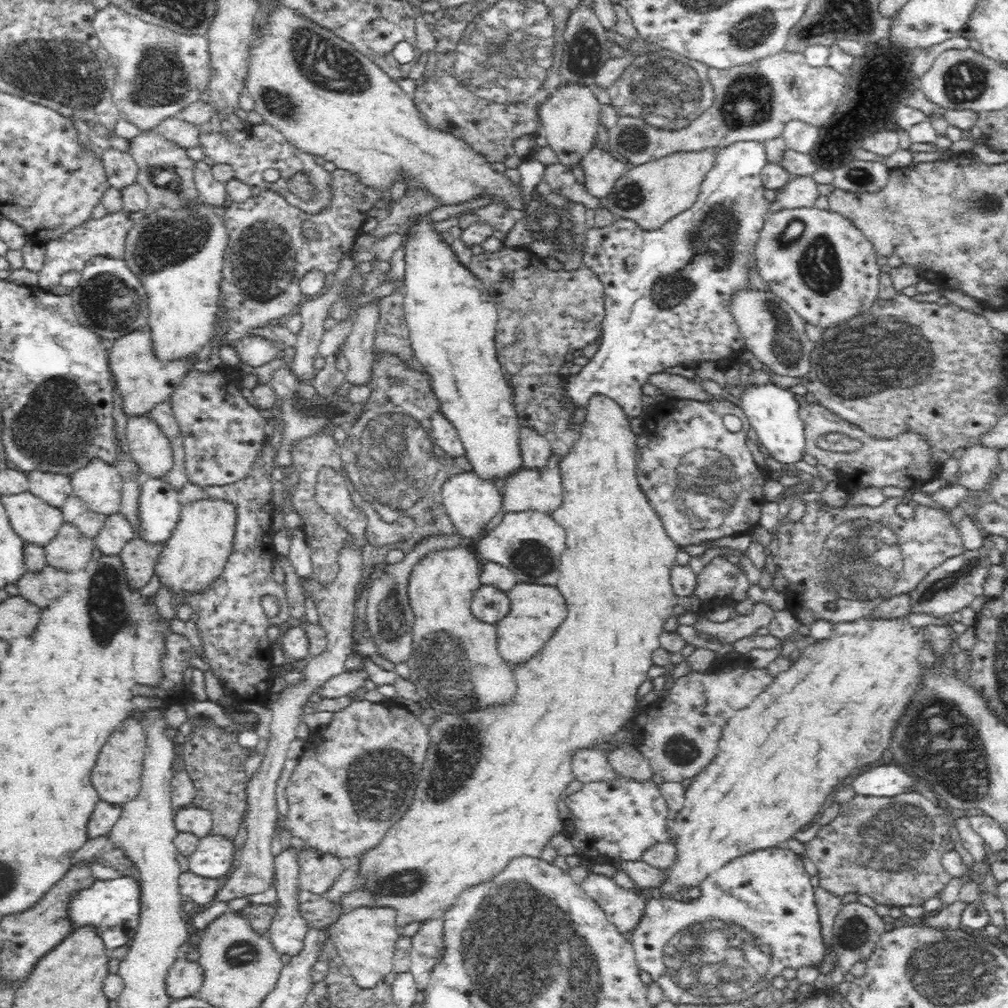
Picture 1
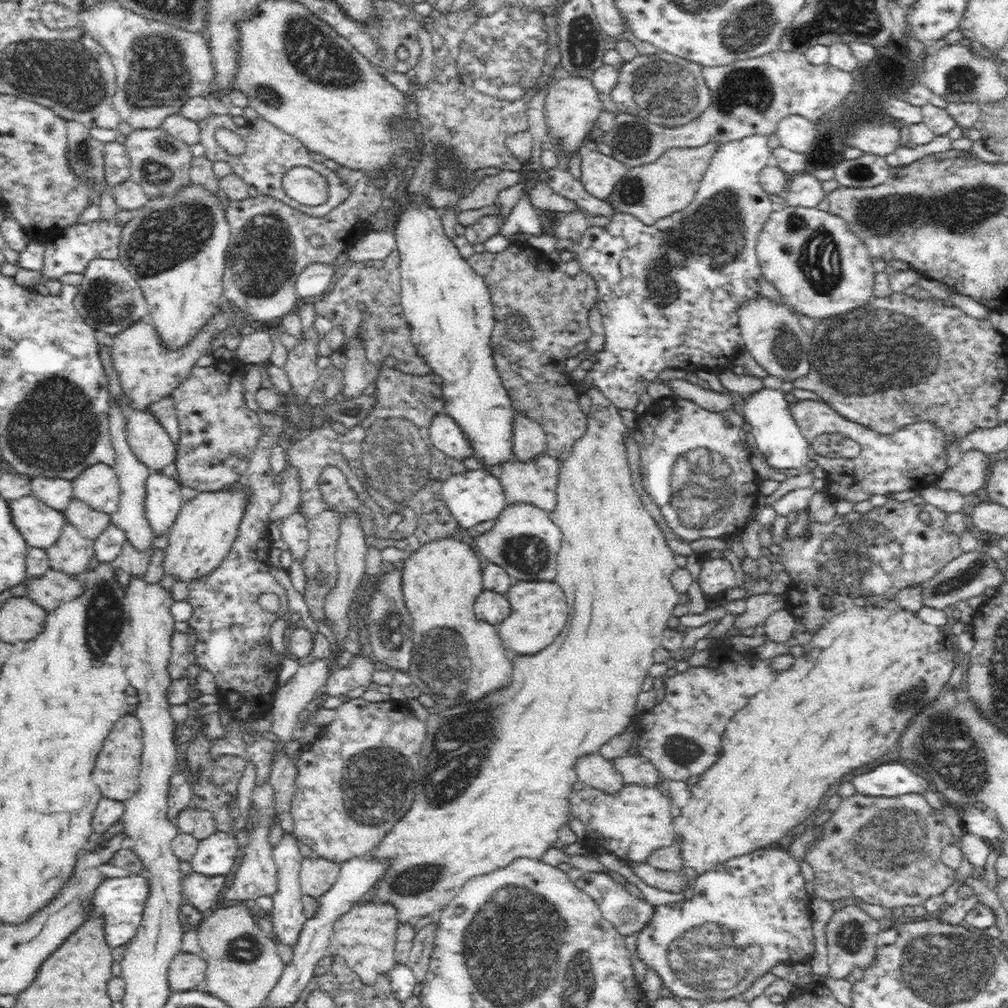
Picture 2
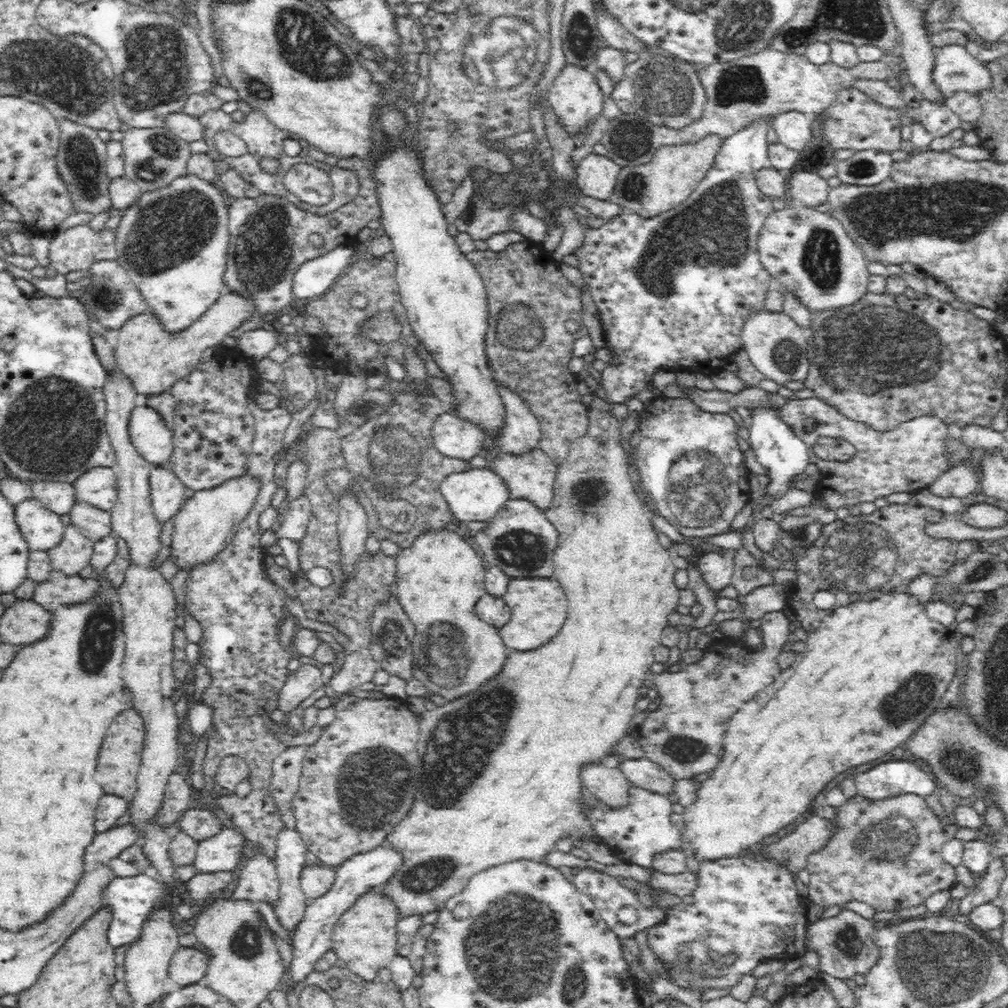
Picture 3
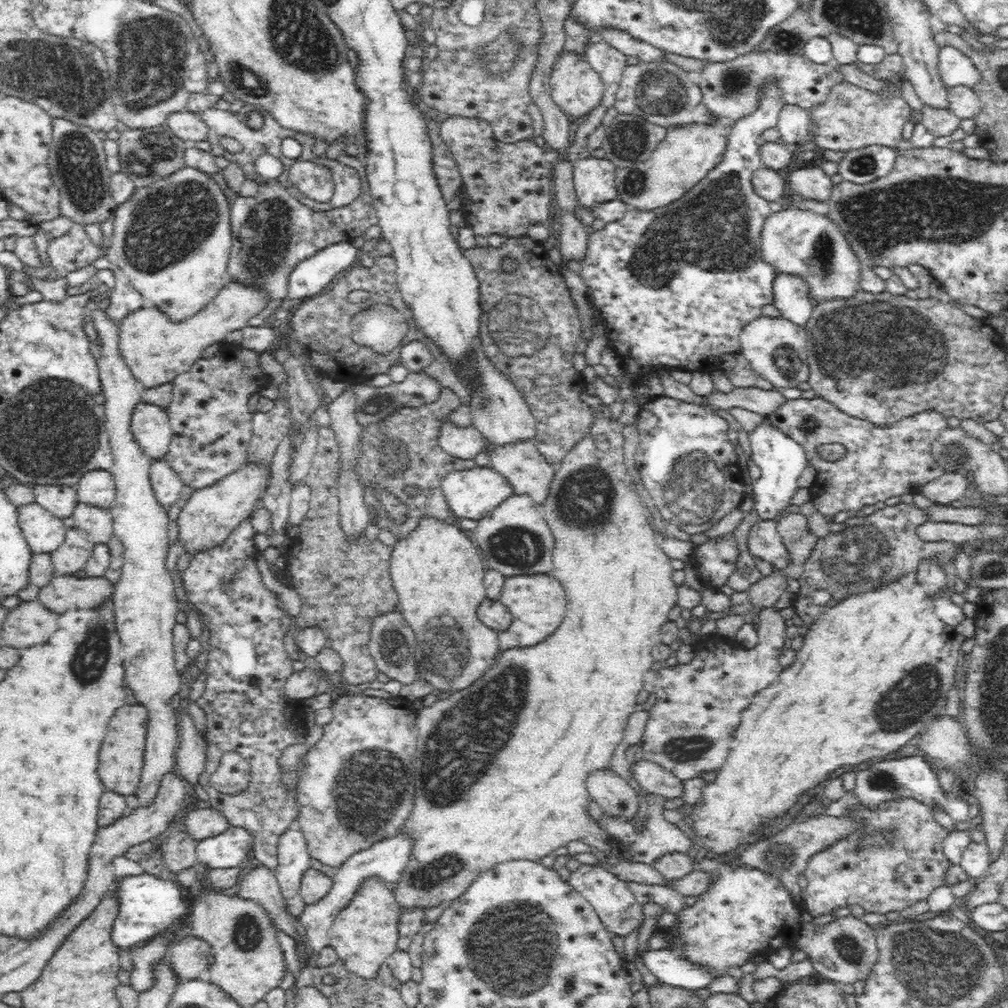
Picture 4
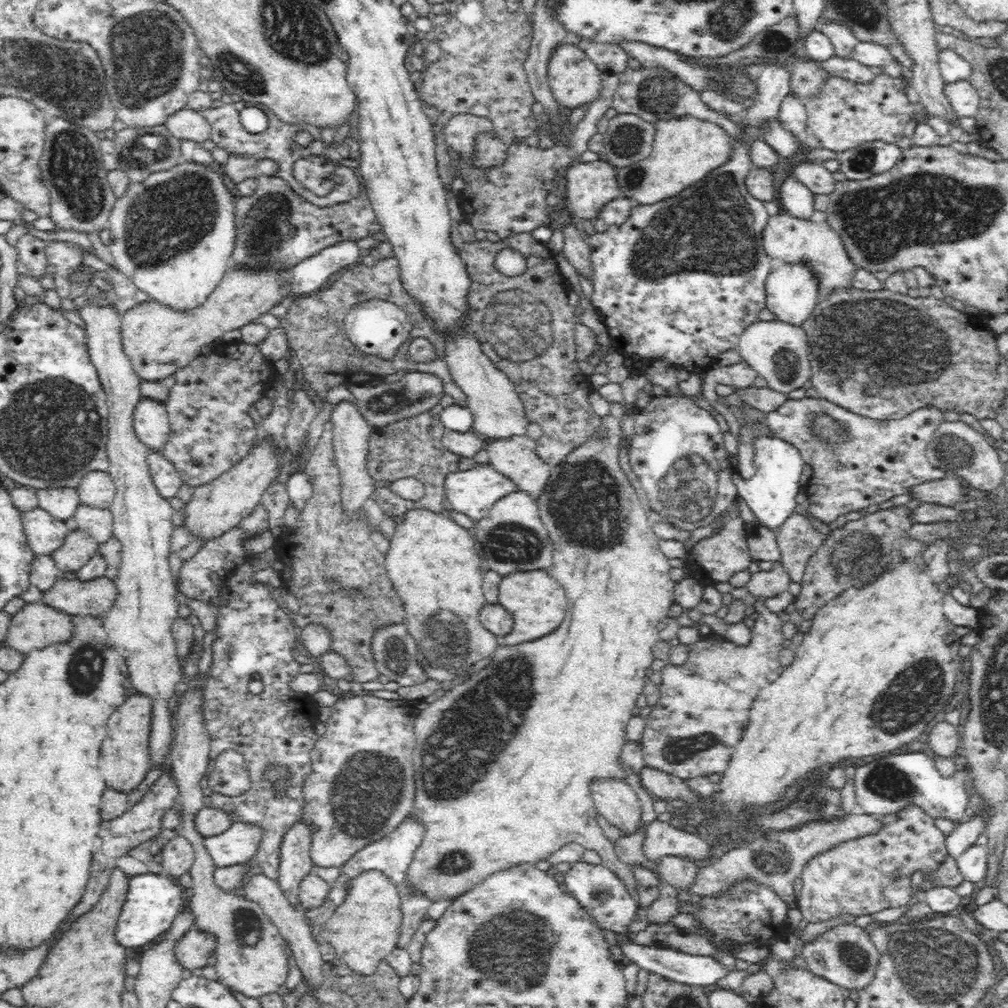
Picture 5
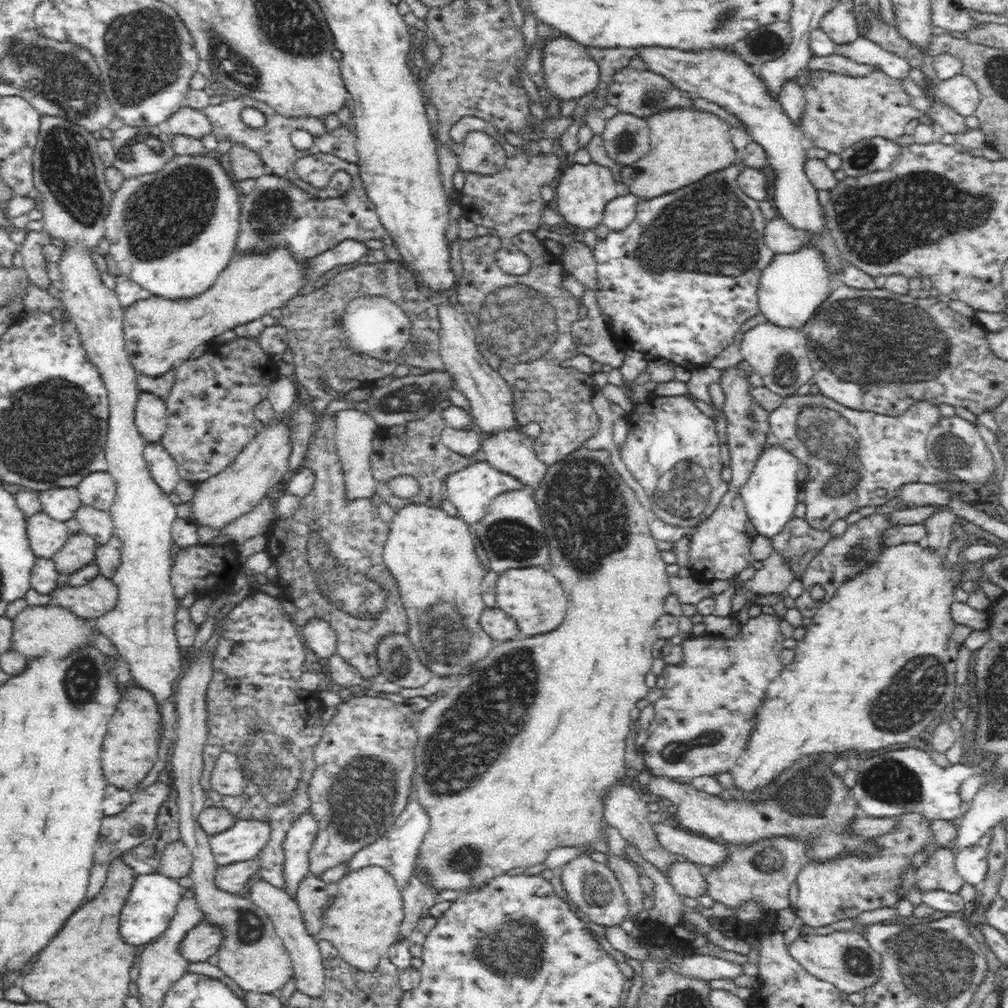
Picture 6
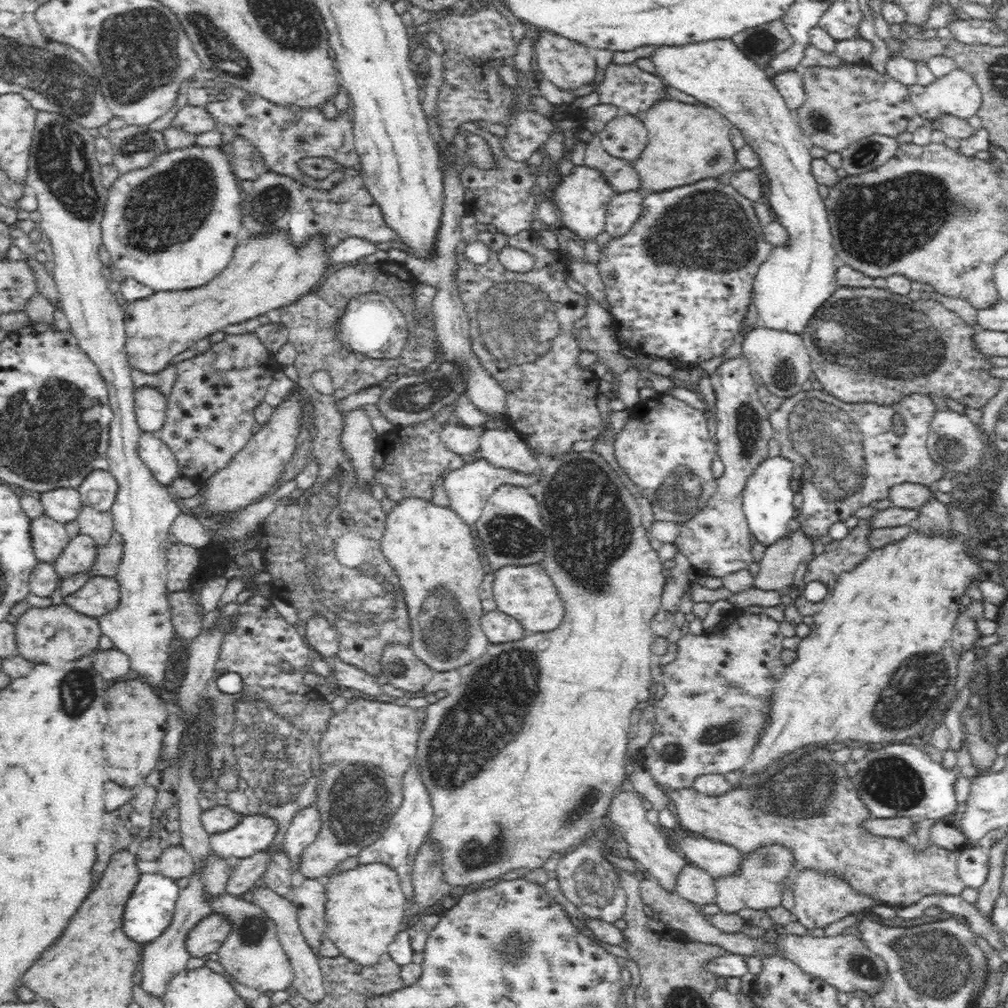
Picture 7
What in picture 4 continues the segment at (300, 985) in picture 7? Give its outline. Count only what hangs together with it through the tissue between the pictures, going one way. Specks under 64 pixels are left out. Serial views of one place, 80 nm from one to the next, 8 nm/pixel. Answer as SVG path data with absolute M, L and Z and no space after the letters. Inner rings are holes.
M261 863L260 866L248 870L240 876L240 882L237 884L240 889L237 896L262 905L275 928L282 930L295 941L305 935L305 928L299 919L292 919L285 913L278 879L275 871L268 869L268 865Z

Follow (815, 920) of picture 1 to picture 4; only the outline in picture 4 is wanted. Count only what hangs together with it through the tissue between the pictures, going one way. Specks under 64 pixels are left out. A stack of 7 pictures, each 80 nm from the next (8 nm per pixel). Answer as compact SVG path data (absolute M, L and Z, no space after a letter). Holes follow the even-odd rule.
M703 857L700 864L696 864L696 869L710 876L710 882L706 890L698 894L695 904L676 912L675 923L663 931L667 951L673 952L692 967L706 969L711 980L718 980L728 976L732 968L742 968L758 956L768 956L782 948L797 949L800 928L805 922L802 920L804 907L794 901L781 876L738 863L737 860L711 857Z

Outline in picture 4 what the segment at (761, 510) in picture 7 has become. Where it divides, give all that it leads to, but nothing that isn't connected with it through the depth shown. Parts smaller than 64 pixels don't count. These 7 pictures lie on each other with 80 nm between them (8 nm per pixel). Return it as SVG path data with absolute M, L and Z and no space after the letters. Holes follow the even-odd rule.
M765 416L765 419L760 424L757 424L748 432L748 438L752 448L752 458L756 466L761 470L761 474L760 478L753 479L752 483L745 484L745 486L751 487L750 498L754 502L754 509L756 509L760 519L777 522L784 516L785 509L790 507L790 498L794 496L794 491L799 488L797 480L804 468L809 465L806 449L804 445L798 443L797 440L782 431L773 421L770 421L768 416Z

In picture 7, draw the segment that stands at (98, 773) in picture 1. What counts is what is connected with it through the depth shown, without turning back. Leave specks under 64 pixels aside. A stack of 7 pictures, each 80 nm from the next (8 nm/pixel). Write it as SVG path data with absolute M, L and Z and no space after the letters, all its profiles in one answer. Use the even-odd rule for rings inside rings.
M140 679L114 684L114 712L112 722L106 724L104 754L110 762L108 779L130 789L144 784L145 778L154 770L160 759L163 738L167 728L168 713L165 703Z

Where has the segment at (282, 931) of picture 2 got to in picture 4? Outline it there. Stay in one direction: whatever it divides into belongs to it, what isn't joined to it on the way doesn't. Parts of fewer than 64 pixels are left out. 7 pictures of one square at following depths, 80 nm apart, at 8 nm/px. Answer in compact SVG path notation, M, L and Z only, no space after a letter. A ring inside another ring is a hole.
M295 826L283 832L277 838L277 865L275 875L281 888L284 911L292 919L299 919L307 905L306 901L302 898L301 878L304 871L310 868L311 856L308 852L305 838L301 831Z

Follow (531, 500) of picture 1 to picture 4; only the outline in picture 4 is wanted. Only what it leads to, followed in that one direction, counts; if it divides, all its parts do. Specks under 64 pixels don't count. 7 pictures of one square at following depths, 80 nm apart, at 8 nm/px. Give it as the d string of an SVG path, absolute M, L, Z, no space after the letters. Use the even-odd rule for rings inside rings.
M532 440L520 442L520 444L508 444L508 446L489 447L489 454L492 462L491 468L506 477L514 494L527 495L538 507L549 500L550 488L556 469L540 453Z

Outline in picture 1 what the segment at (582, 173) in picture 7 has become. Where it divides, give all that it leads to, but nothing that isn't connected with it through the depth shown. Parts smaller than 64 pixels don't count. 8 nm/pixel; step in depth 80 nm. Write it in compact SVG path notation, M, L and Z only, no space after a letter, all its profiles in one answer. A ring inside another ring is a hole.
M592 147L590 153L582 160L584 169L584 187L592 196L601 199L605 197L615 185L622 171L631 166L616 160L610 152Z

